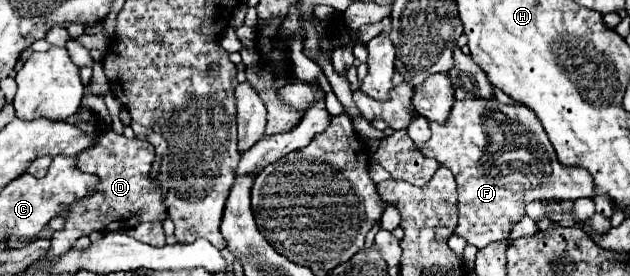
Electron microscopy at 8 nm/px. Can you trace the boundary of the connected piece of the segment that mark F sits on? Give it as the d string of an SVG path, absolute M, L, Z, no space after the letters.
M495 99L455 101L447 123L443 125L431 123L431 133L433 133L431 139L423 147L419 147L419 151L425 157L433 157L441 165L447 165L447 169L451 169L459 193L459 225L455 229L455 235L465 237L465 241L469 245L475 245L477 249L493 241L505 241L509 237L513 223L517 223L525 215L525 205L531 201L543 201L543 199L575 201L579 197L595 195L593 179L589 171L561 165L559 159L555 157L553 145L547 139L547 133L543 131L543 125L535 117L535 113L531 113L531 109L527 109L521 103L503 105Z

